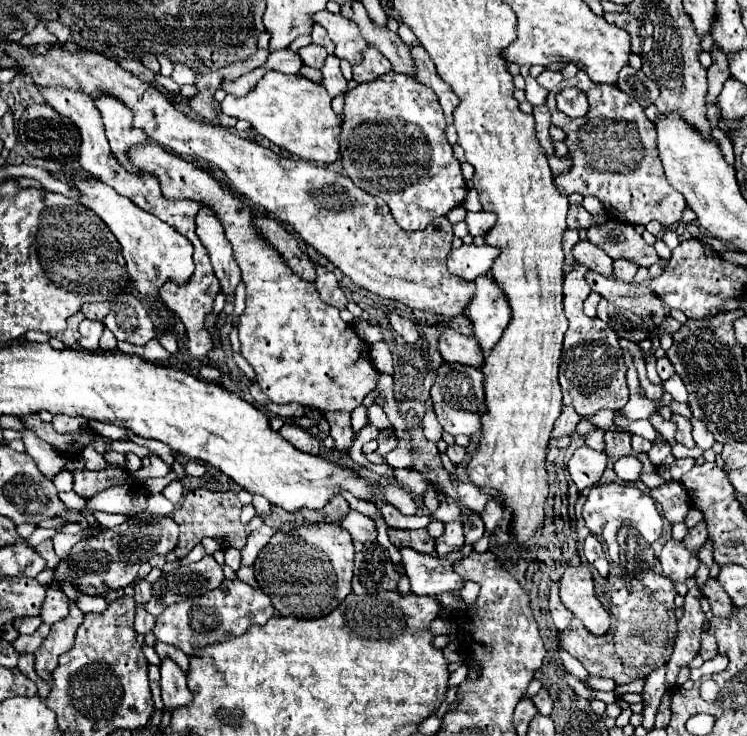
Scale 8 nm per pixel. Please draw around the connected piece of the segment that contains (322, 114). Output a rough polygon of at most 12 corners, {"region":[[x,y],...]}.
{"region":[[268,72],[222,110],[302,160],[332,164],[344,120],[320,84]]}

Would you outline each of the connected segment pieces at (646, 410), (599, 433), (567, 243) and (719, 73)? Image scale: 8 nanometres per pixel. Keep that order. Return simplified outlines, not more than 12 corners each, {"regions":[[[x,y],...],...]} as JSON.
{"regions":[[[624,352],[628,366],[630,402],[620,410],[630,420],[648,419],[660,401],[640,398],[640,384],[632,356]],[[604,430],[586,434],[586,446],[604,450]],[[574,230],[564,232],[564,252],[566,264],[574,264],[572,244],[576,244],[578,232]],[[714,44],[708,68],[706,102],[716,104],[724,82],[730,78],[728,58]]]}

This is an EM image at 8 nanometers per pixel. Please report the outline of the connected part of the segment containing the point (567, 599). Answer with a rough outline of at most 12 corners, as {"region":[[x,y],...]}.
{"region":[[586,564],[566,568],[560,598],[594,636],[610,628],[610,614],[594,594]]}

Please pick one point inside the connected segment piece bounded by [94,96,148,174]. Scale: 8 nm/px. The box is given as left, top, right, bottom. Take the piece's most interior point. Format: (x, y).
(121, 134)

